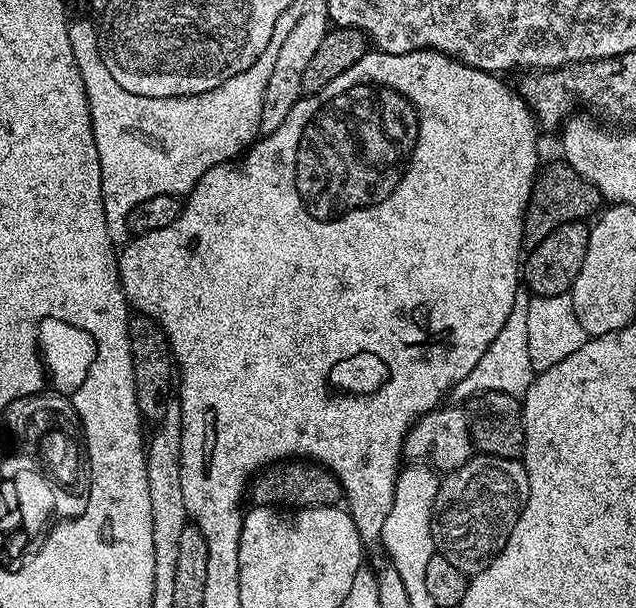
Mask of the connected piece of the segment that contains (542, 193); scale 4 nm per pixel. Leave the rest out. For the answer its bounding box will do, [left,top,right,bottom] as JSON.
[523,161,602,249]

